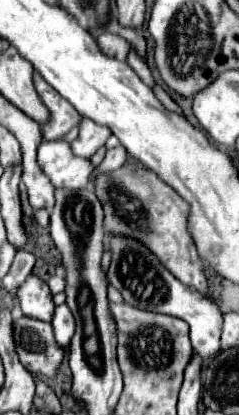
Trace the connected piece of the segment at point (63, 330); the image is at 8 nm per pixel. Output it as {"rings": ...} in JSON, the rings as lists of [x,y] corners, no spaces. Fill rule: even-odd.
{"rings":[[[59,305],[55,307],[55,313],[53,313],[53,319],[51,319],[51,325],[53,325],[53,331],[55,331],[55,341],[61,349],[67,349],[69,347],[69,341],[75,333],[75,319],[69,311],[67,305]]]}

